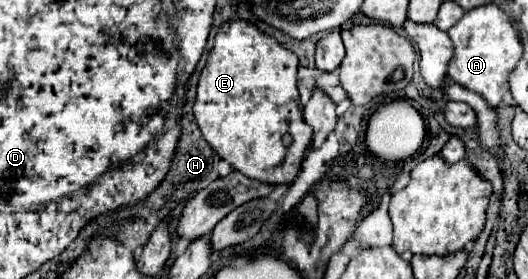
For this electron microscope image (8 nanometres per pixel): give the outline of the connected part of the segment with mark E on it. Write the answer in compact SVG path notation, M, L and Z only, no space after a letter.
M236 16L220 26L214 38L214 48L200 72L194 118L206 142L220 154L220 158L228 160L234 170L270 184L284 184L296 176L302 156L306 156L306 144L310 144L310 126L302 118L296 70L298 56L278 44L274 36L260 32L256 24Z

